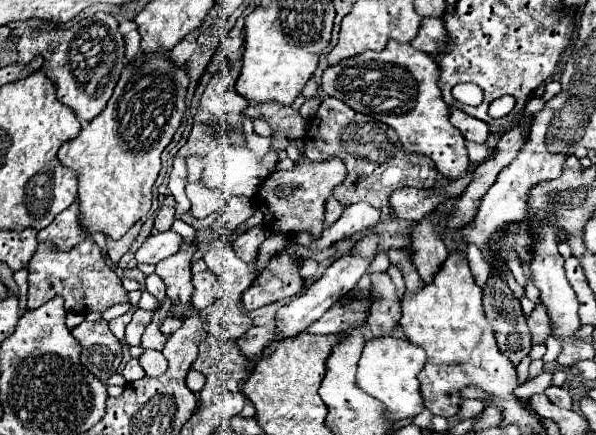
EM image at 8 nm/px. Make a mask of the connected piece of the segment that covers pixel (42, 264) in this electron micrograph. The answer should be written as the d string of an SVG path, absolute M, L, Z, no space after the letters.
M86 237L76 249L60 253L52 245L38 245L30 265L28 265L28 303L26 309L36 309L46 301L60 295L64 299L64 309L72 313L92 313L106 311L112 305L128 301L128 293L122 287L120 277L106 265L100 247Z

